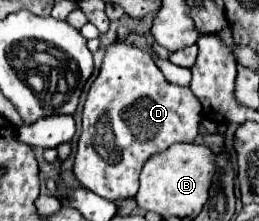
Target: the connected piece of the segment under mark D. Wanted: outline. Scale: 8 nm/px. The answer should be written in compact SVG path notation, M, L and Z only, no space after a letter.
M118 27L116 31L118 41L106 51L100 73L88 91L86 105L82 111L82 135L78 139L78 153L74 159L76 179L86 189L94 191L96 195L108 201L122 201L122 199L134 197L138 193L138 175L146 159L154 153L168 149L172 143L178 143L178 141L192 143L198 135L198 127L202 121L202 109L198 101L194 101L194 95L190 93L190 89L168 83L150 55L122 43L120 39L124 39L128 33L132 33L128 27Z

